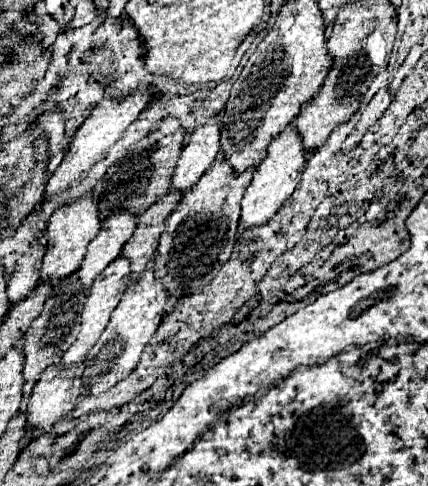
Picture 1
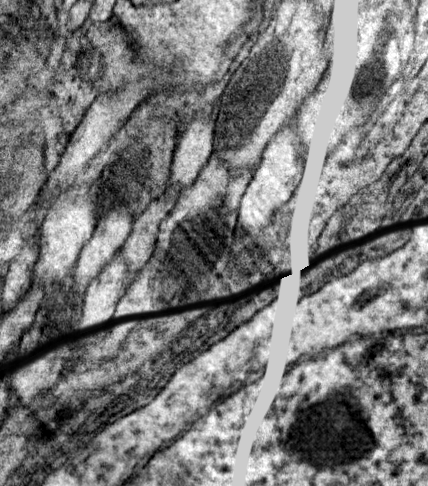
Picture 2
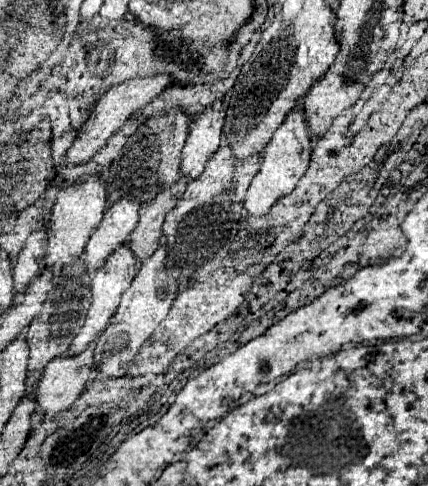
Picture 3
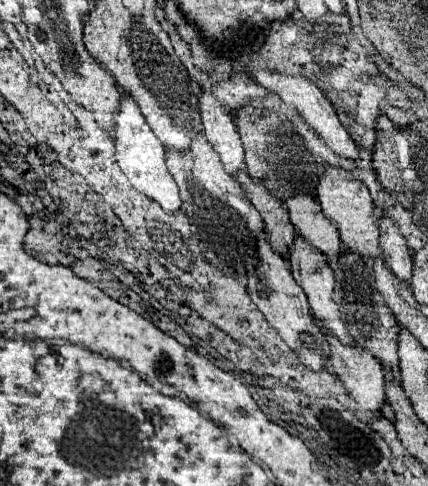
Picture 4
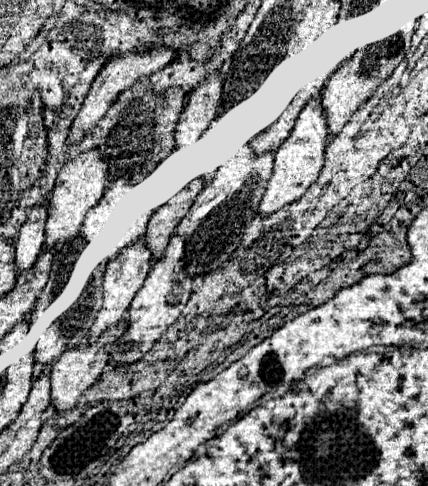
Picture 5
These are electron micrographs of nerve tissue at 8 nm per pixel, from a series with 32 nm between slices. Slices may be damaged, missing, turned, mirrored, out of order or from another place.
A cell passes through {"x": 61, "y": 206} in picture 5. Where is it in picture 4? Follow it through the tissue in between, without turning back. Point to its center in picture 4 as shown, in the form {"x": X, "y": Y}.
{"x": 344, "y": 200}

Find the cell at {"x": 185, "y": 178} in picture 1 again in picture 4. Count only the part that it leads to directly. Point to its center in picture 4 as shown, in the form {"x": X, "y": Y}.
{"x": 217, "y": 123}

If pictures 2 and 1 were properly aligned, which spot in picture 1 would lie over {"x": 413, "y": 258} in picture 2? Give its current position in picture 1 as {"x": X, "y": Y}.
{"x": 409, "y": 268}

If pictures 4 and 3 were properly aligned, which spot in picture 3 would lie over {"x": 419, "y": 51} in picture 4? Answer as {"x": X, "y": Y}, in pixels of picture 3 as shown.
{"x": 8, "y": 51}

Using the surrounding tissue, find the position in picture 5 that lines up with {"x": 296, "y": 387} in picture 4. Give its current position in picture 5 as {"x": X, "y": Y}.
{"x": 137, "y": 394}

